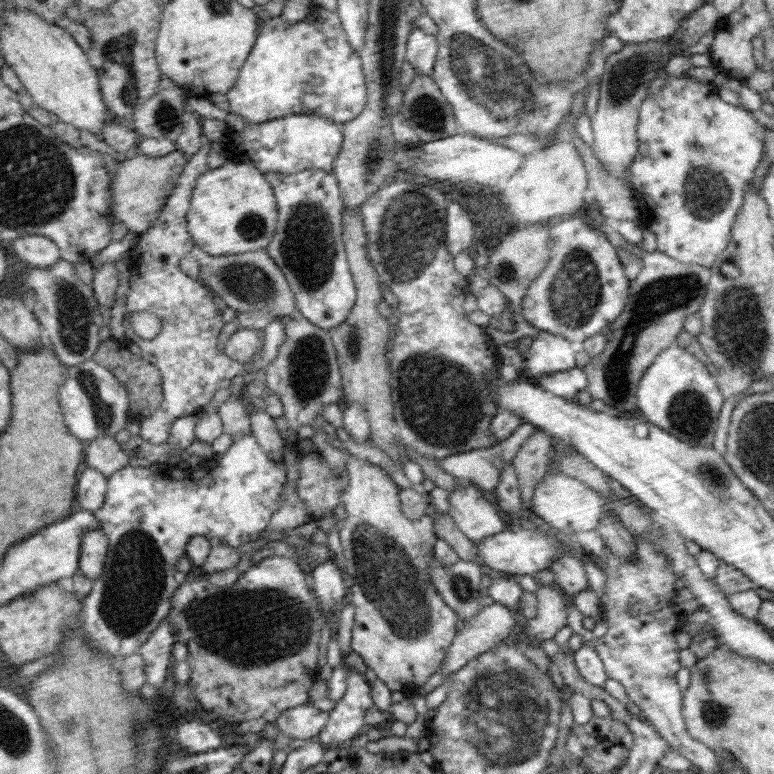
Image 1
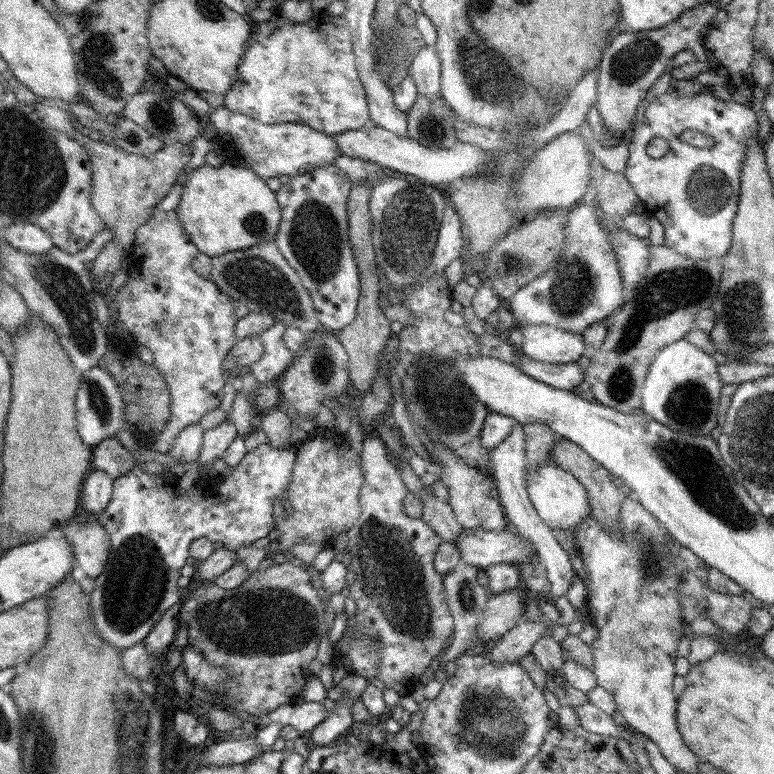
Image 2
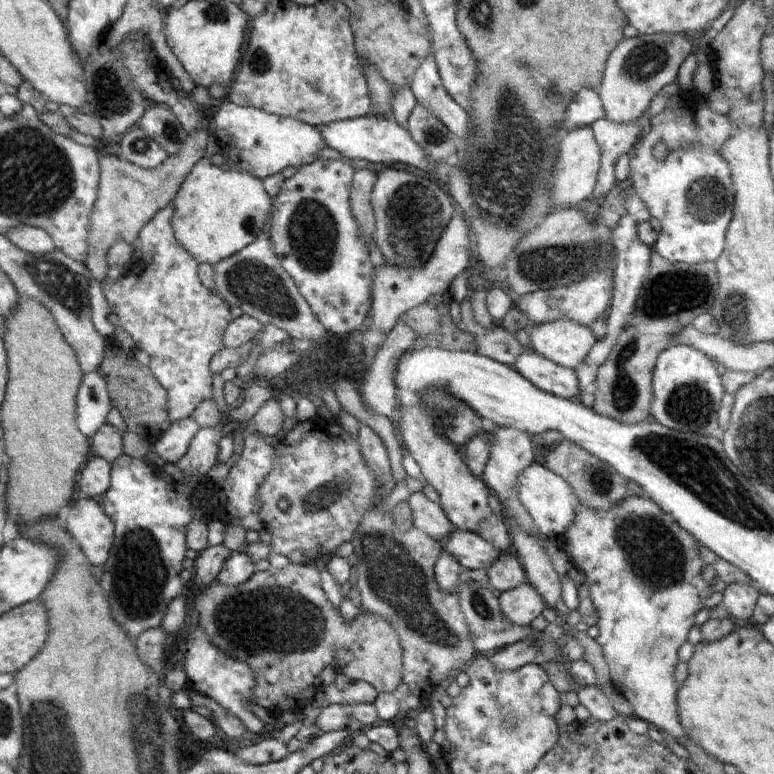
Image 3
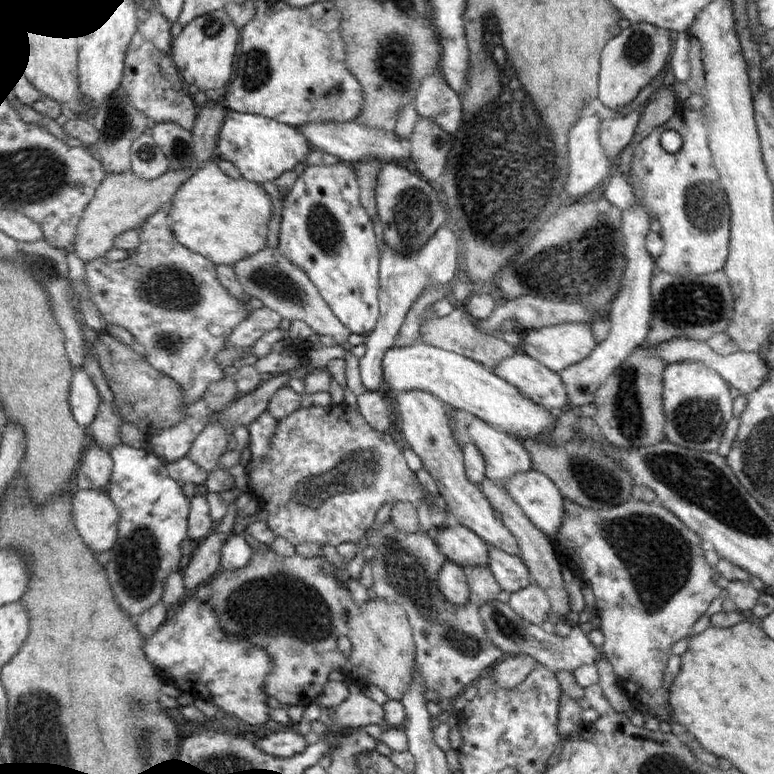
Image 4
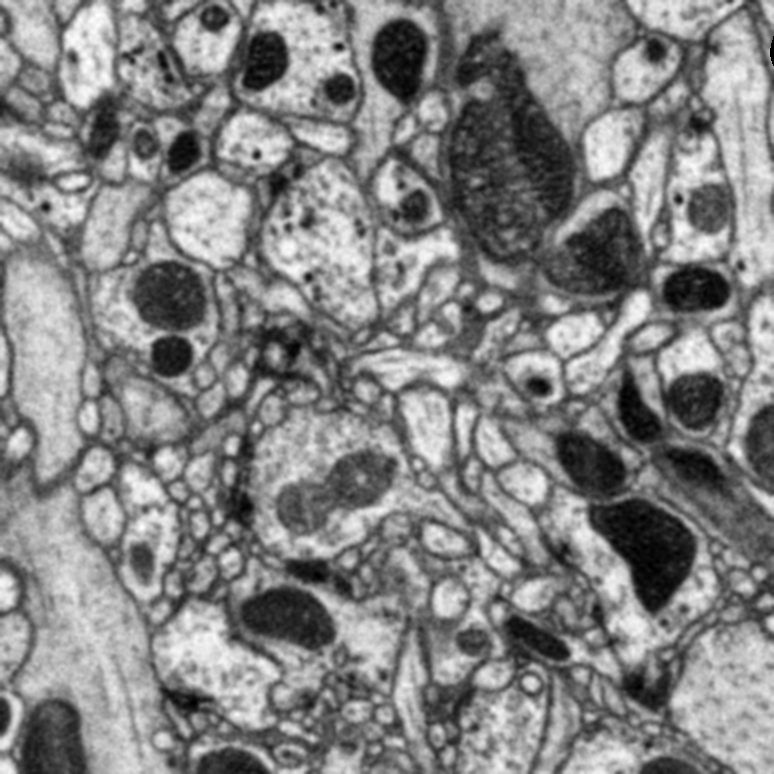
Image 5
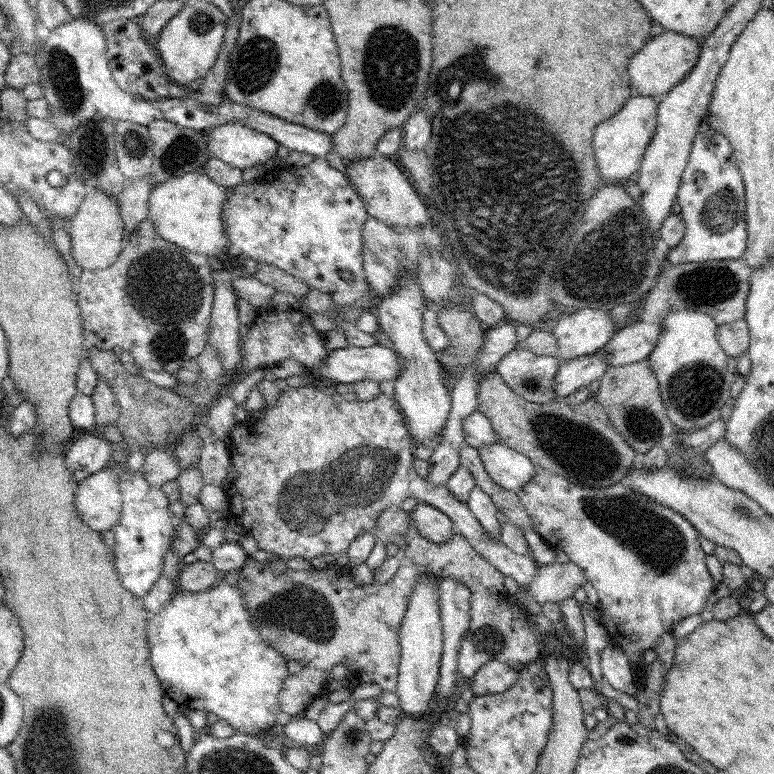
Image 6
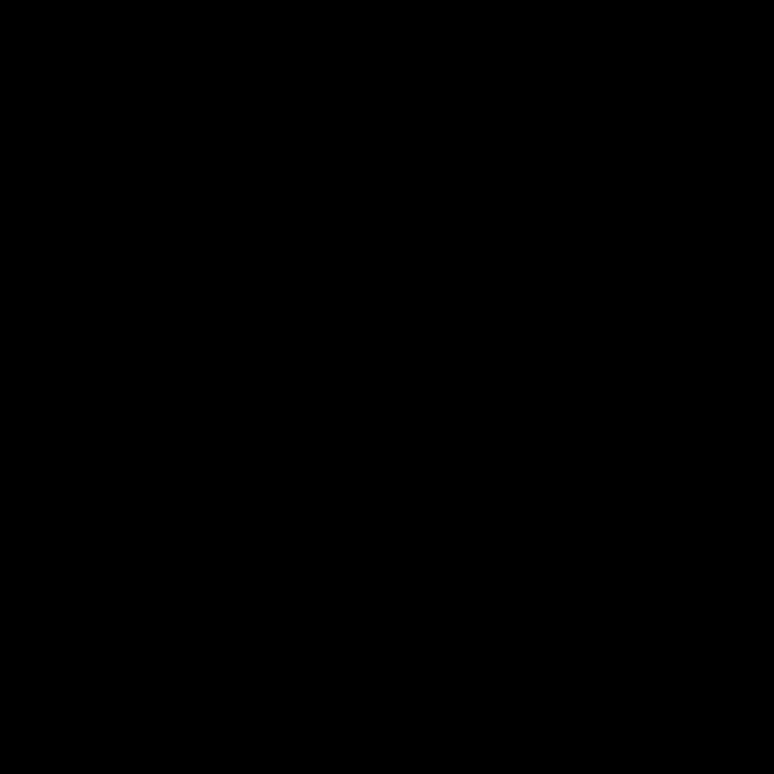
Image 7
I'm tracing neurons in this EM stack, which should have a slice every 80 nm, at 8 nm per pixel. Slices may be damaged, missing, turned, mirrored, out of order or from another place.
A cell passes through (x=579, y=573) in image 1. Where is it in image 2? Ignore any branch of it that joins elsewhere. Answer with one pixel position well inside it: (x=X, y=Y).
(x=508, y=463)

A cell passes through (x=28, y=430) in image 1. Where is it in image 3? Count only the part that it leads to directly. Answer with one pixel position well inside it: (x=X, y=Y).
(x=40, y=408)

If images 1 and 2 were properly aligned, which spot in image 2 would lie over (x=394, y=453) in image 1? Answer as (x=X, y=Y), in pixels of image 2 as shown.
(x=401, y=451)

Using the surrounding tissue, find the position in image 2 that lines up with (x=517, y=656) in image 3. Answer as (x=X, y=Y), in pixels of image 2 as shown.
(x=505, y=657)

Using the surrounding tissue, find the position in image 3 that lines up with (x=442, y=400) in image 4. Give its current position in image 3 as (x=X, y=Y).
(x=447, y=402)

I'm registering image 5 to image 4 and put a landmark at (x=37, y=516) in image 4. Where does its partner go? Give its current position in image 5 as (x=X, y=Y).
(x=37, y=519)

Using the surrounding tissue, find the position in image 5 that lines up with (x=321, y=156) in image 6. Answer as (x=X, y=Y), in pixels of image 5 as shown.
(x=333, y=154)

